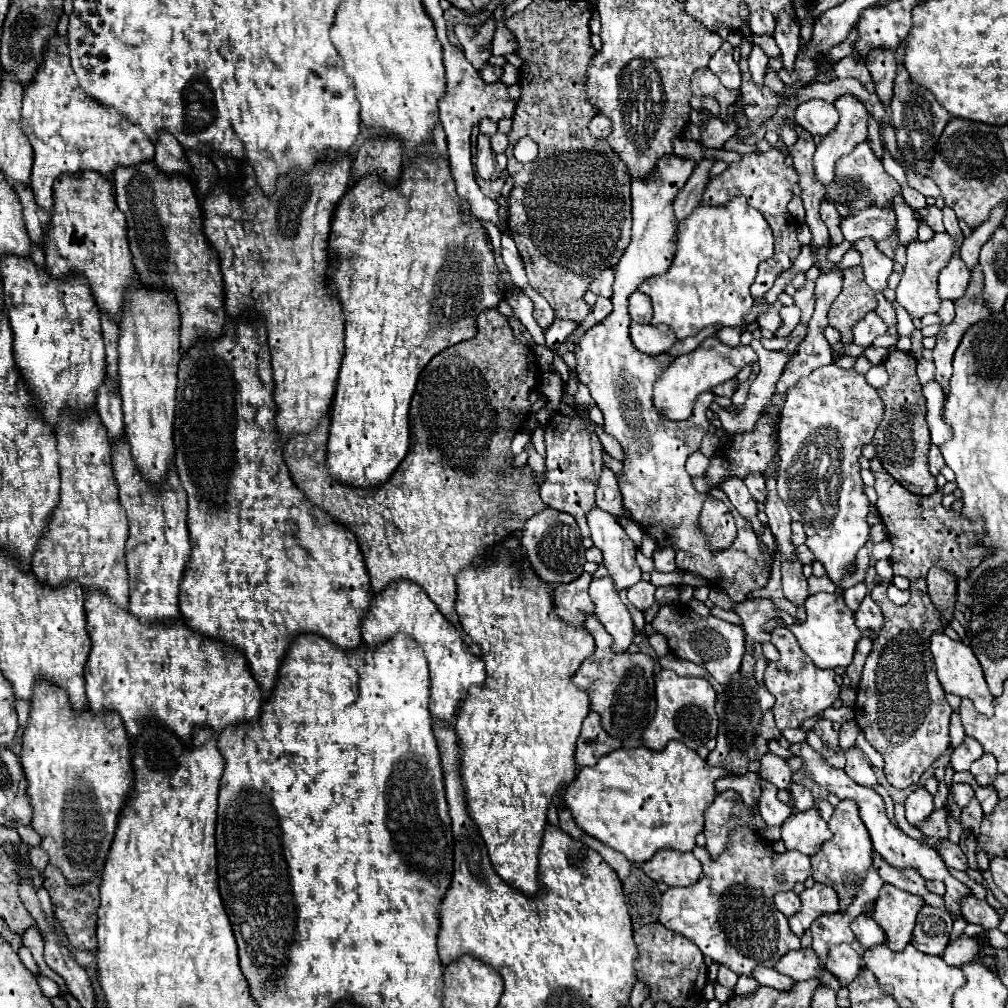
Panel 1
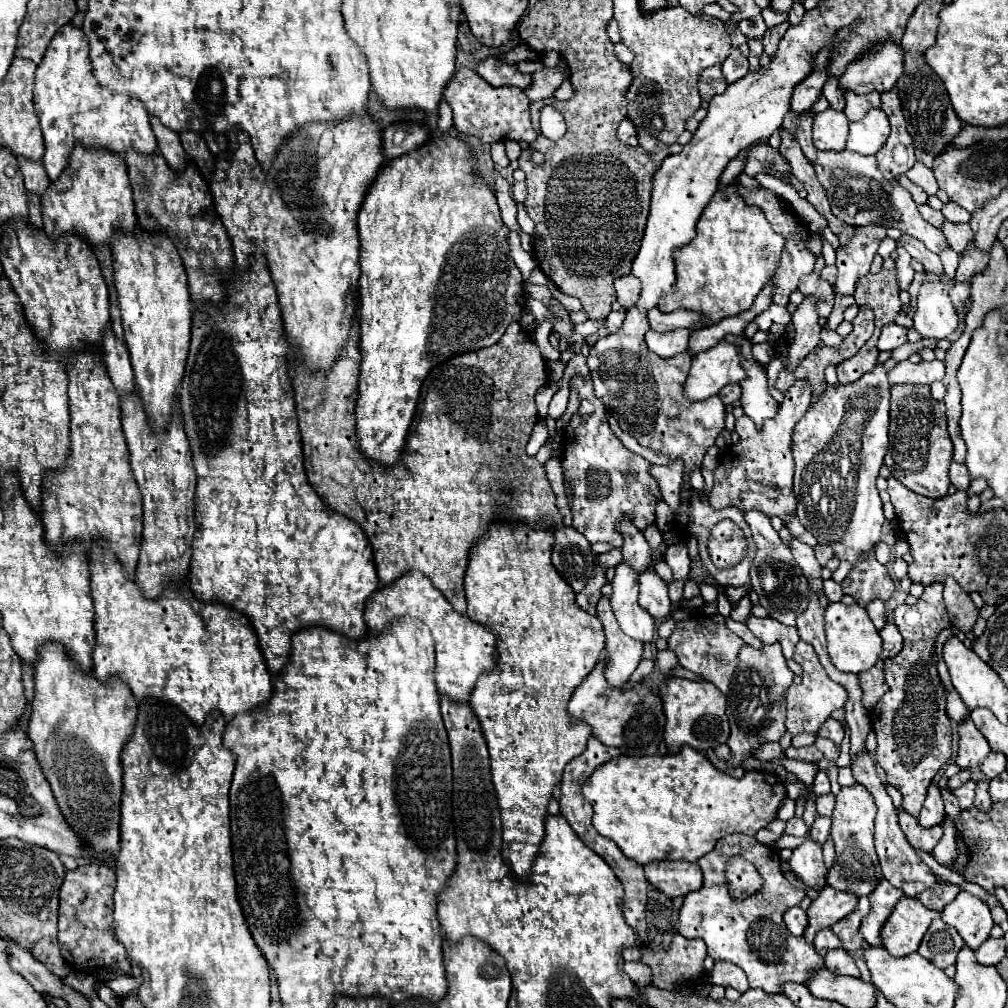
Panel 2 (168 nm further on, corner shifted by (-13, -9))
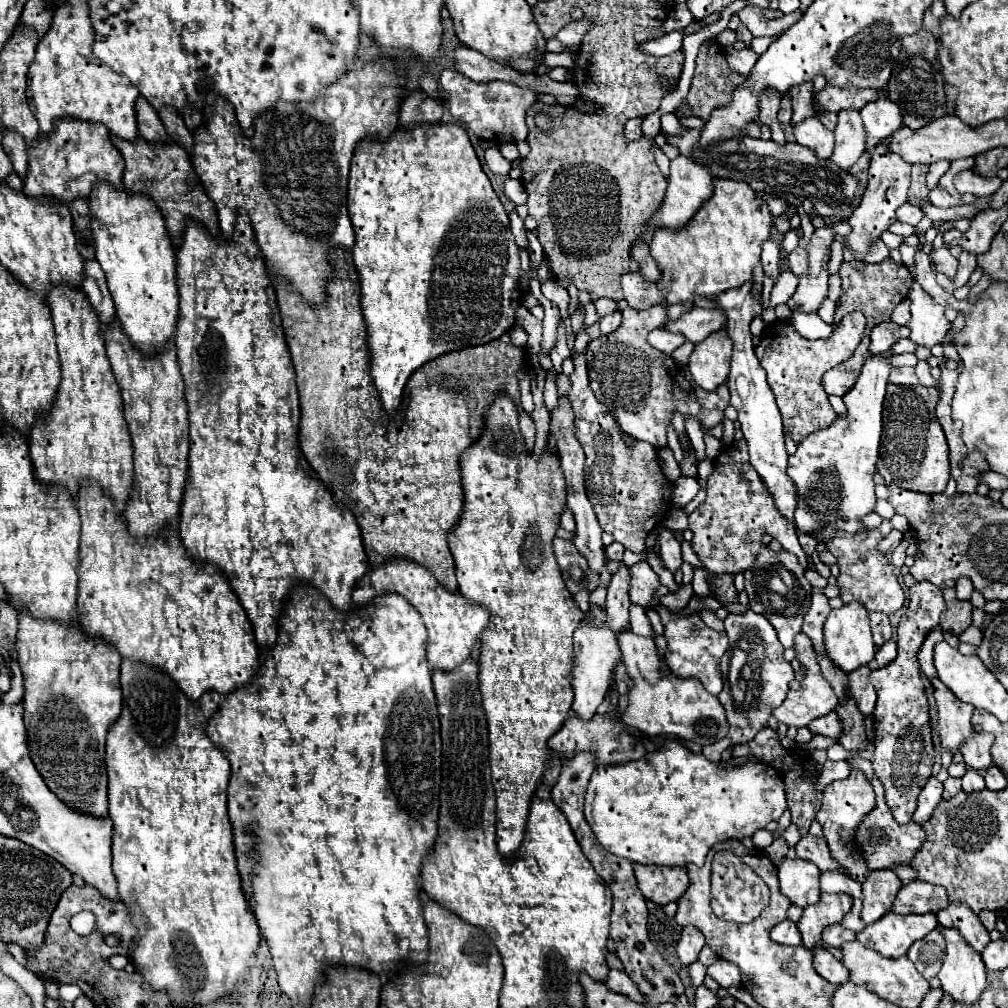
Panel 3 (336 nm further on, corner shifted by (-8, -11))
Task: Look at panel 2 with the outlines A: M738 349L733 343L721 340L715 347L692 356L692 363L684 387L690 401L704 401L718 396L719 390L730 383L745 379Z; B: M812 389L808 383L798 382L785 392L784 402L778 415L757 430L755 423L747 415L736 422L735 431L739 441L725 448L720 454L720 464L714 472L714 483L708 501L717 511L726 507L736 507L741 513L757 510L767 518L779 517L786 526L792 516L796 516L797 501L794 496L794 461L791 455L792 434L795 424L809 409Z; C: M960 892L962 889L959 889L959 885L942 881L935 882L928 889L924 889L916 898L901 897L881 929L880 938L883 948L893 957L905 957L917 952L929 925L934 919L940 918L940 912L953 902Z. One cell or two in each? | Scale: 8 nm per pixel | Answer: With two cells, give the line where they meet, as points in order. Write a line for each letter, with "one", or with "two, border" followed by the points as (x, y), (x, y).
A: one
B: one
C: two, border (916, 897), (928, 909), (939, 912)

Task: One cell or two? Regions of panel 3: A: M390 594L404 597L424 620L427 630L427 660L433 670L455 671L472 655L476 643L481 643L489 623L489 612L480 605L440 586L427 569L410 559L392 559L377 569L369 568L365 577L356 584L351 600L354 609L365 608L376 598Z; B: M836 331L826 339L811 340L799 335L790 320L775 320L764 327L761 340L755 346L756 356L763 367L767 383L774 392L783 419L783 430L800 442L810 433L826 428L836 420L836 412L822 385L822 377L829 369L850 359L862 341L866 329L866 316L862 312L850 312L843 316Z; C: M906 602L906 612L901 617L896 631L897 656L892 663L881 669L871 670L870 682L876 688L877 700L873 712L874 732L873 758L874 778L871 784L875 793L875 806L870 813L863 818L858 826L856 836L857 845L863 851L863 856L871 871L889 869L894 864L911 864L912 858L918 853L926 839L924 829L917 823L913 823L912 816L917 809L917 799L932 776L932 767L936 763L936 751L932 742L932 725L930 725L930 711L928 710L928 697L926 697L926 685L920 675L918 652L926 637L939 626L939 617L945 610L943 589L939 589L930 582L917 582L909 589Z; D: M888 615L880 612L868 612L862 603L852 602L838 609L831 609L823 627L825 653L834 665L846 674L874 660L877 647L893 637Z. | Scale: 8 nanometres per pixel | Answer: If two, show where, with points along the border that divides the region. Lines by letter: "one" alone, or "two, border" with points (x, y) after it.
A: one
B: one
C: two, border (875, 775), (882, 785), (884, 799), (891, 815), (899, 823), (912, 822)
D: two, border (869, 612), (870, 631), (876, 648)

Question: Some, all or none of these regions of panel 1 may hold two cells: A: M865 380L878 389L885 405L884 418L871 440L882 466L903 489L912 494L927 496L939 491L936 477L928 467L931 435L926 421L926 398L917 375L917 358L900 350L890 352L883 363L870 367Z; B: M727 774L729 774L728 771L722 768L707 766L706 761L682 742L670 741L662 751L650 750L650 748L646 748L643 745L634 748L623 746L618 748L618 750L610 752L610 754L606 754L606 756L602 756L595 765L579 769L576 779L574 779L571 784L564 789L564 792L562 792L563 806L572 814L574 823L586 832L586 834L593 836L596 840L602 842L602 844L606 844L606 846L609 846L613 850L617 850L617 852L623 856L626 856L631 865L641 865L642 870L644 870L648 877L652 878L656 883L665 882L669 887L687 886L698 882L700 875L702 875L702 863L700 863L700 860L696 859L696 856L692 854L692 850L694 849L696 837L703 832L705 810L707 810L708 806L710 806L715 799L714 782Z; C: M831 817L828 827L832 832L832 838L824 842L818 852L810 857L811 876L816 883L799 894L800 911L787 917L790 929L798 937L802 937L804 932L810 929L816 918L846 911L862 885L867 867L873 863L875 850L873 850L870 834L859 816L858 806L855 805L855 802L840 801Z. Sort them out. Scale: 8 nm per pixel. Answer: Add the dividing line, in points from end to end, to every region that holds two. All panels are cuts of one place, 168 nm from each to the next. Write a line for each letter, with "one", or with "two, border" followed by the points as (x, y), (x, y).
A: two, border (883, 362), (888, 380), (878, 389)
B: two, border (691, 851), (662, 848), (641, 865)
C: two, border (816, 882), (828, 884), (835, 891), (839, 910)

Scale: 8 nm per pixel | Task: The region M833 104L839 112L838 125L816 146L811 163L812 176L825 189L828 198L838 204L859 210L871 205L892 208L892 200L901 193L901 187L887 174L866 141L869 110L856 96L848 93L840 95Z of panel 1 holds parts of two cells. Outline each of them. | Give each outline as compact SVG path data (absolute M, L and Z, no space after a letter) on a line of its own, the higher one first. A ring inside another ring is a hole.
M848 93L842 94L833 104L839 112L838 125L836 125L835 130L830 132L830 134L823 136L821 144L816 146L816 151L814 151L814 157L811 163L812 176L823 189L827 188L830 182L834 181L838 159L851 153L852 149L854 149L858 143L866 141L868 136L867 119L869 117L869 110L866 109L864 104L862 104L856 96Z
M862 141L852 149L851 153L838 159L834 181L825 188L826 195L838 204L859 210L871 205L892 208L892 200L895 195L901 193L901 187L892 176L887 174L882 162L874 156L868 144L868 141Z

